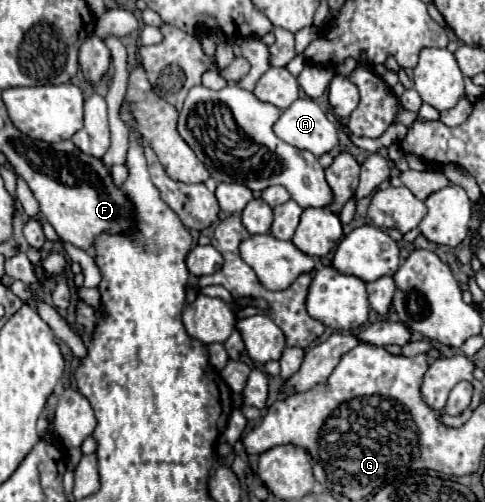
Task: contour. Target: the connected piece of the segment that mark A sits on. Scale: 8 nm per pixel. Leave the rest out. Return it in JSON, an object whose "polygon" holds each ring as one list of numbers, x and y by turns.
{"polygon":[[310,97,296,99,288,109,284,109,280,119,274,123,274,133,282,141,306,149,316,157,334,151,338,145,336,125]]}

